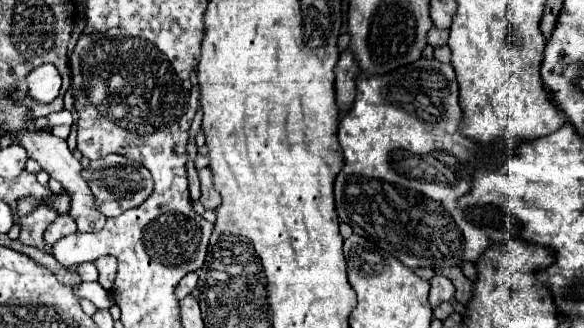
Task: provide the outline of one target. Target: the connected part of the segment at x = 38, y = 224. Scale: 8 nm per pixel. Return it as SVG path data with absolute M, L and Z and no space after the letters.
M36 207L28 217L24 217L22 231L20 231L20 243L38 247L46 253L52 253L52 247L44 241L44 231L46 227L56 219L56 211L52 207Z

